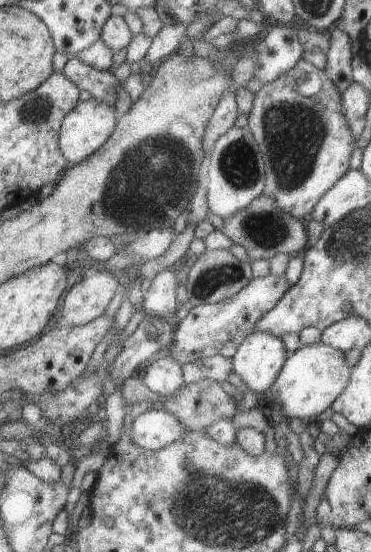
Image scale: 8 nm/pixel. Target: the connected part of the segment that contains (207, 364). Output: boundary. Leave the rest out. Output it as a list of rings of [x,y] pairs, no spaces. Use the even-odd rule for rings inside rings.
[[[213,355],[209,359],[203,358],[193,363],[184,363],[185,383],[191,384],[205,378],[211,378],[221,383],[229,381],[234,371],[234,358],[223,355]]]

